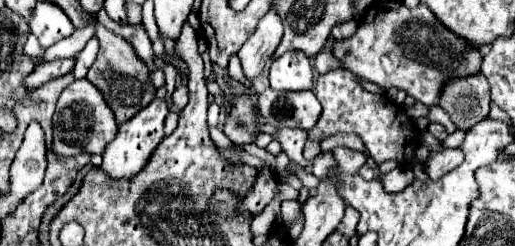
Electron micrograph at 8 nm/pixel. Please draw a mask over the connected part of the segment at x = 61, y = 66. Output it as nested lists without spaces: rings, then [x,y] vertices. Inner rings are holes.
[[[54,60],[54,62],[38,64],[34,72],[24,78],[24,86],[26,90],[36,90],[38,86],[44,86],[48,80],[60,78],[64,74],[68,74],[68,60]]]

